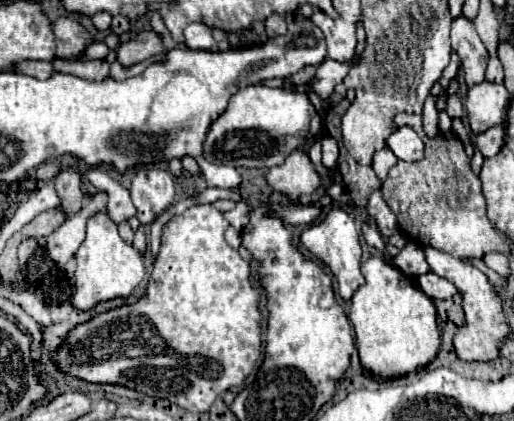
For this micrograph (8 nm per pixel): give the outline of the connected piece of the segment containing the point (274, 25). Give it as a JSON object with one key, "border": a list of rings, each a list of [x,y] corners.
{"border":[[[270,16],[270,18],[266,18],[266,34],[268,34],[268,38],[274,38],[274,36],[282,36],[282,34],[286,34],[286,20],[284,18],[280,18],[280,16]]]}

